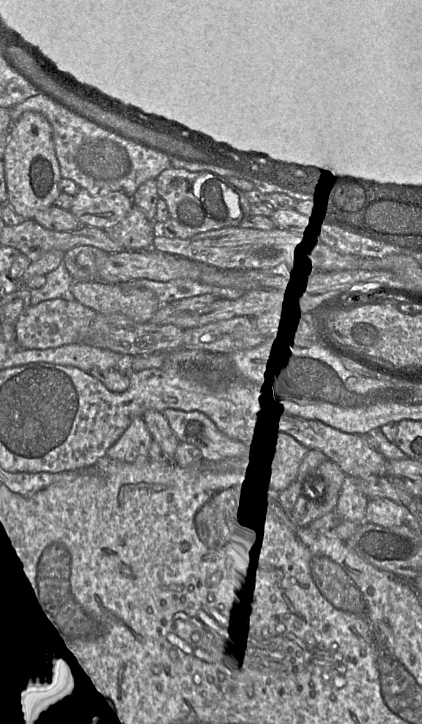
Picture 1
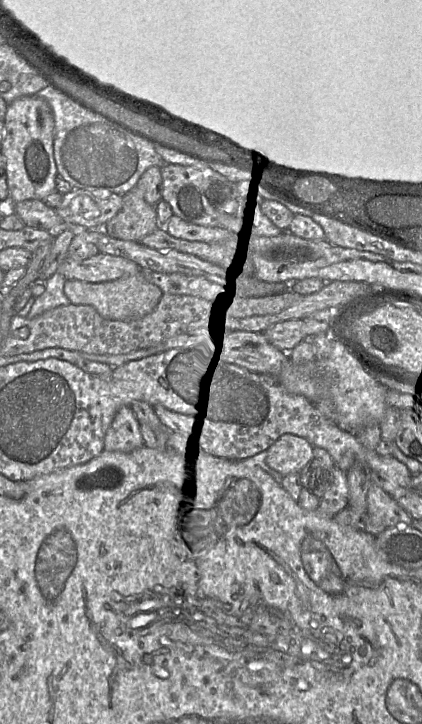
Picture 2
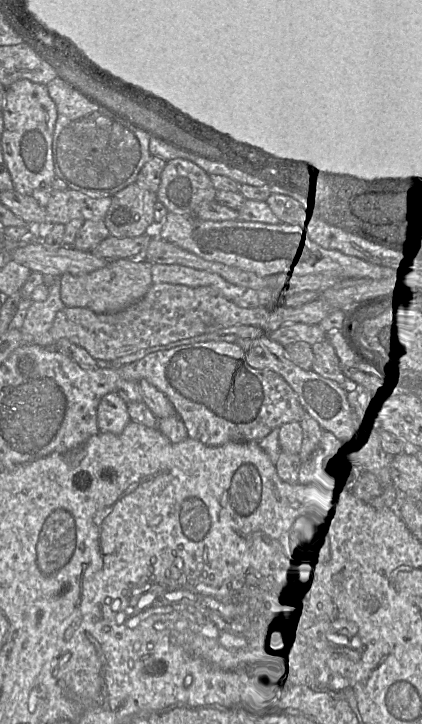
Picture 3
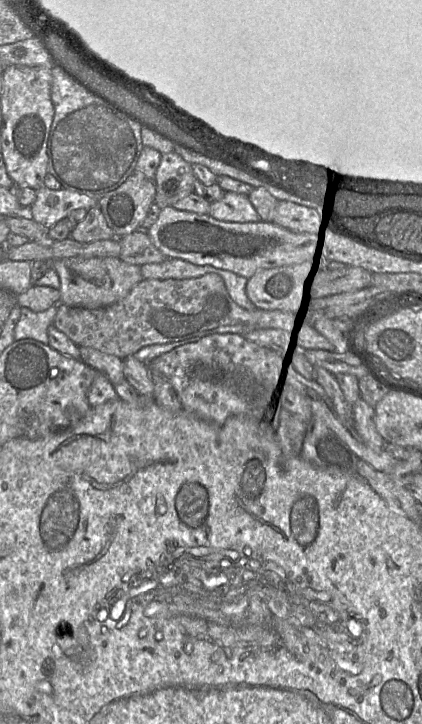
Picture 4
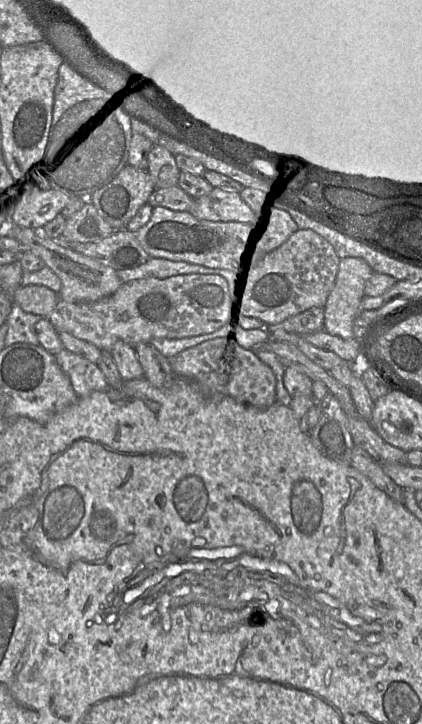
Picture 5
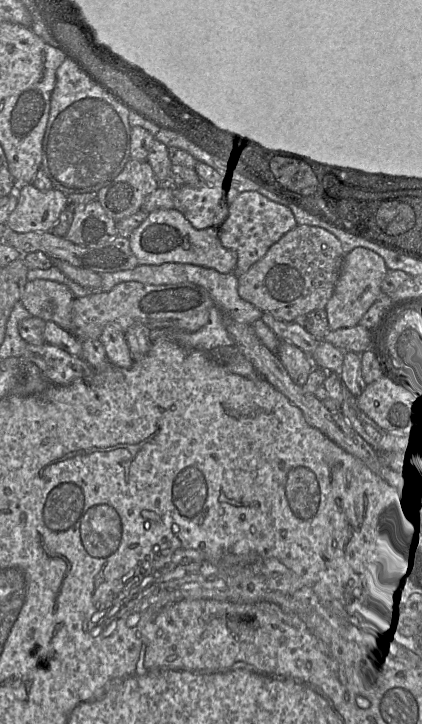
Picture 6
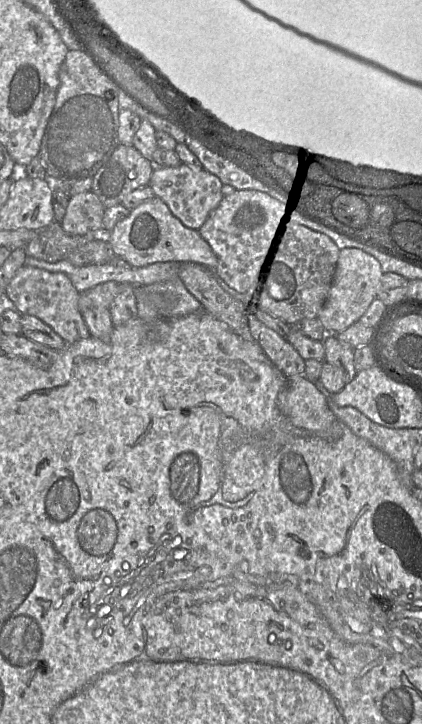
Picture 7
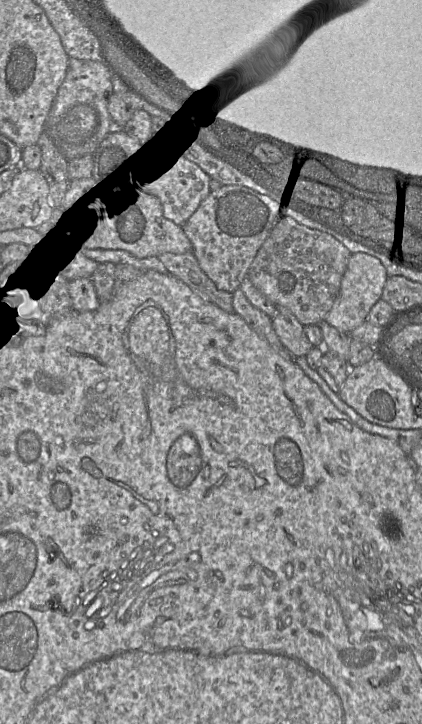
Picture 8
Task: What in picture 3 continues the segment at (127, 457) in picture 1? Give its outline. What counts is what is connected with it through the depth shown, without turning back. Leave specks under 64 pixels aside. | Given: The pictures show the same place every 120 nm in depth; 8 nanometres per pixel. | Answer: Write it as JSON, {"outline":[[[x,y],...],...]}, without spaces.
{"outline":[[[115,392],[101,399],[97,408],[97,424],[101,433],[120,434],[130,420],[127,404]]]}

